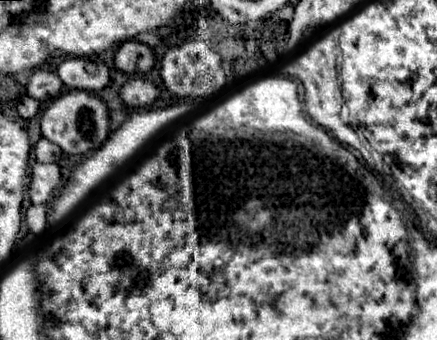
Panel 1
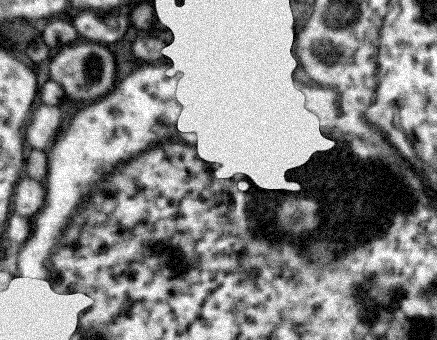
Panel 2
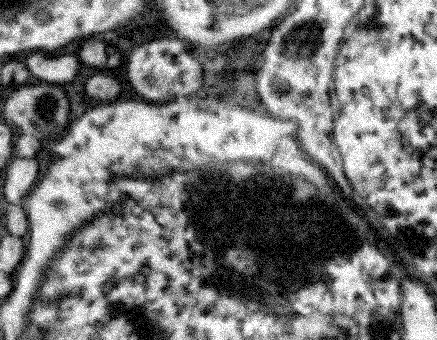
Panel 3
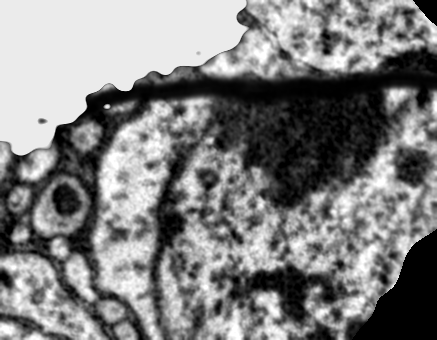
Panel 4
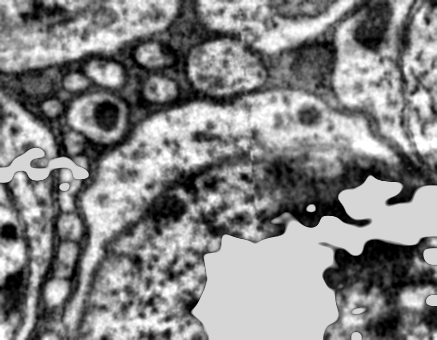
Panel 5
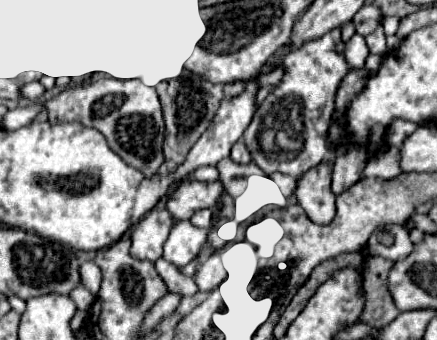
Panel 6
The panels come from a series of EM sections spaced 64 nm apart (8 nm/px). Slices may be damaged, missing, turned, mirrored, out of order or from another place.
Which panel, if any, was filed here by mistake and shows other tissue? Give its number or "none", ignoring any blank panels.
6

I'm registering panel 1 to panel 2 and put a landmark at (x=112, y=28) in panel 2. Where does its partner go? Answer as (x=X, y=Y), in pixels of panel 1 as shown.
(x=94, y=73)

